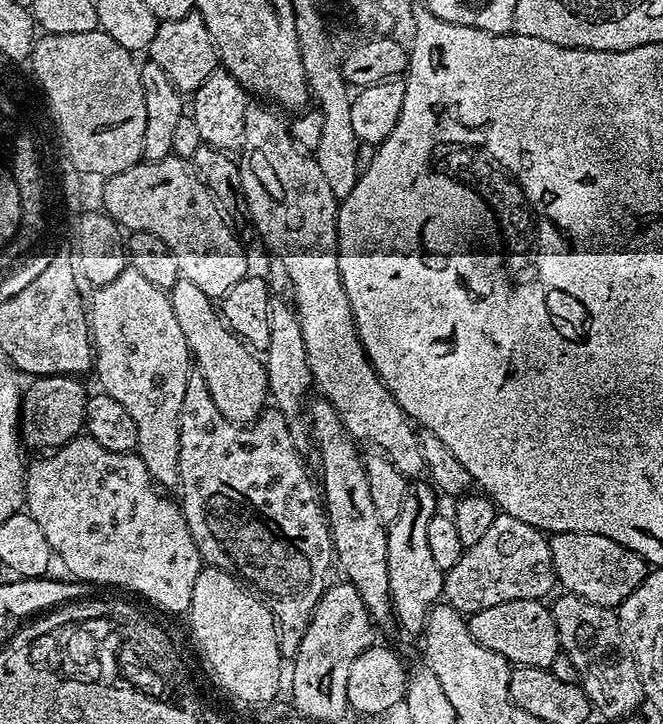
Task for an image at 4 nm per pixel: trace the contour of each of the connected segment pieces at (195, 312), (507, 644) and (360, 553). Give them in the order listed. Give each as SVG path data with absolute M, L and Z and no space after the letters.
M179 277L168 293L189 353L195 367L196 364L198 366L201 381L211 394L216 408L231 423L248 424L255 421L263 411L268 396L268 378L263 363L258 361L253 351L242 353L243 347L235 337L230 336L229 329L222 323L211 297L199 290L194 283Z
M515 600L486 610L478 610L467 617L468 632L486 650L504 657L505 661L525 668L551 669L558 660L556 621L547 603L538 600Z
M320 402L313 410L312 428L316 448L320 451L318 484L322 489L322 509L328 523L328 533L332 536L335 563L338 568L340 564L341 570L348 575L347 583L362 598L369 617L389 615L392 599L390 578L386 574L388 534L376 513L374 498L370 498L370 482L365 461L356 457L357 445L344 431L344 423L340 421L340 416L331 404Z

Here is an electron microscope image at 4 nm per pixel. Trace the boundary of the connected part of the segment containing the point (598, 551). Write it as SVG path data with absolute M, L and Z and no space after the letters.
M558 532L551 537L550 543L559 587L586 602L615 609L644 581L644 557L610 538L589 532Z

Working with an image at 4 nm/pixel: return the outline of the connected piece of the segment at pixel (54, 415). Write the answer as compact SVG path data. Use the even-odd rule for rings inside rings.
M41 376L31 381L32 385L26 388L22 396L22 419L20 434L25 445L40 450L55 450L64 444L69 444L74 437L81 435L84 428L84 415L88 405L89 389L80 385L81 381L74 376Z

